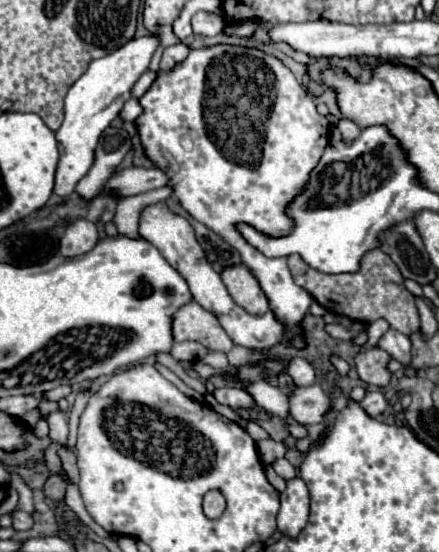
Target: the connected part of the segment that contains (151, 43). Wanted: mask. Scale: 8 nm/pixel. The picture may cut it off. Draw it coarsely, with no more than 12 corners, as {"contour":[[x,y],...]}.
{"contour":[[159,34],[93,60],[55,132],[55,194],[89,172],[103,130],[149,68]]}

